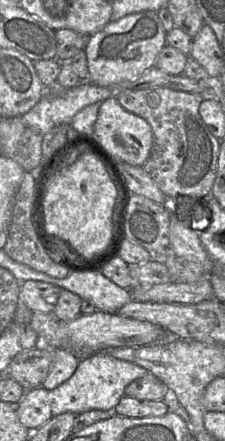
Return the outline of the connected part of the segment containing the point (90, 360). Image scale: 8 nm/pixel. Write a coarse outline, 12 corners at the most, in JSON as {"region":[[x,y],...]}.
{"region":[[106,352],[48,393],[53,416],[114,410],[150,372]]}

